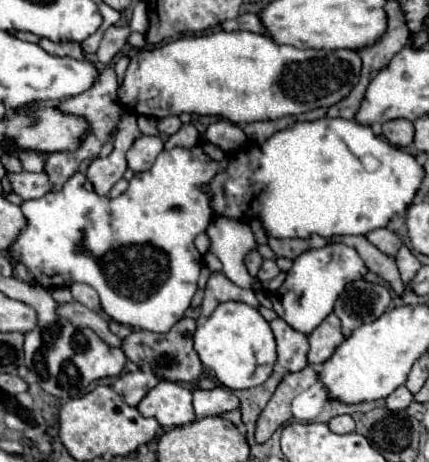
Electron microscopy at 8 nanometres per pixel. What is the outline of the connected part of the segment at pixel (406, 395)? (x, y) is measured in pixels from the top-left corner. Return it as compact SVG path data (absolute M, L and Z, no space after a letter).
M400 386L400 388L396 388L388 398L386 398L386 408L390 408L390 410L404 410L404 408L408 408L408 404L412 402L412 392L406 388L406 386Z

